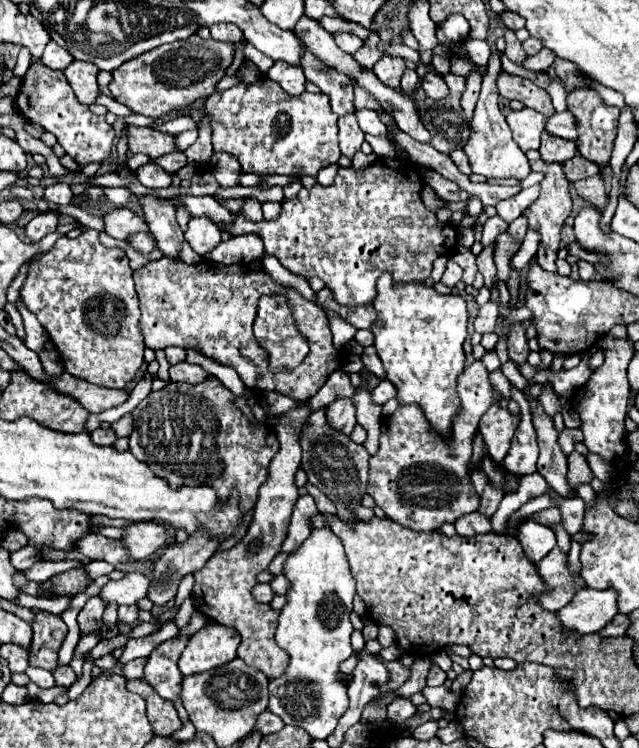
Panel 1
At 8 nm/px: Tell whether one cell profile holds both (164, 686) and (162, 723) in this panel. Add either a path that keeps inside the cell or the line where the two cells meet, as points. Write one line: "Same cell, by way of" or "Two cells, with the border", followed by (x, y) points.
Two cells, with the border (143, 679), (153, 687), (153, 690), (159, 696), (170, 700), (175, 705), (180, 719), (184, 723)

